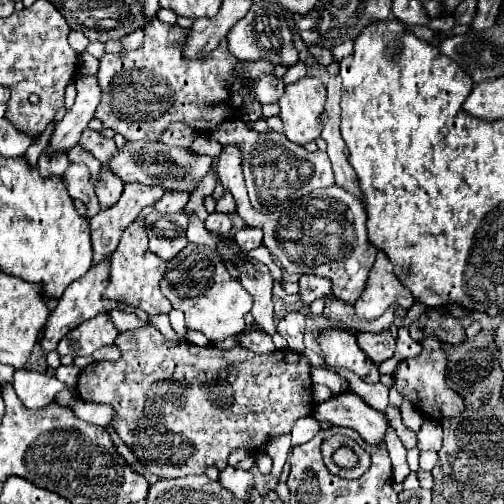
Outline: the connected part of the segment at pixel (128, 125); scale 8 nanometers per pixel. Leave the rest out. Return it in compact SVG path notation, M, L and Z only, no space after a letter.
M154 18L148 26L144 26L144 32L146 32L144 44L138 50L134 52L124 50L120 54L104 54L100 58L98 84L102 90L102 98L96 110L96 118L102 120L104 128L112 128L114 132L122 134L126 140L158 140L170 122L186 122L188 126L196 130L210 132L216 124L236 116L248 96L256 96L260 104L270 104L270 102L278 102L280 94L284 92L282 80L272 74L262 74L254 78L252 84L236 78L234 66L238 60L230 54L230 50L226 48L226 42L220 42L220 46L212 54L208 54L208 58L204 60L186 60L182 56L182 46L188 38L188 30L180 26L162 24L158 18Z

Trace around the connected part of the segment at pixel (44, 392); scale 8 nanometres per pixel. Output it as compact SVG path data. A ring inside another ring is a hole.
M16 370L14 374L14 390L22 404L30 410L48 406L54 400L56 392L66 387L66 384L62 384L54 376L28 370Z

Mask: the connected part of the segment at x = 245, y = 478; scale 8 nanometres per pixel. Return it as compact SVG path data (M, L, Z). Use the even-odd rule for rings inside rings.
M228 466L226 470L220 472L220 484L228 490L232 490L238 498L248 502L248 488L254 486L252 474L248 470L236 470L232 466Z

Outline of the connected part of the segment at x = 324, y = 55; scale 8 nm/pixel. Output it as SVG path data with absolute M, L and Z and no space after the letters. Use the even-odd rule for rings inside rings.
M312 46L310 48L310 54L318 60L318 64L322 64L322 66L330 66L330 64L336 64L338 60L332 56L332 52L330 50L326 50L326 48L316 48L316 46Z

